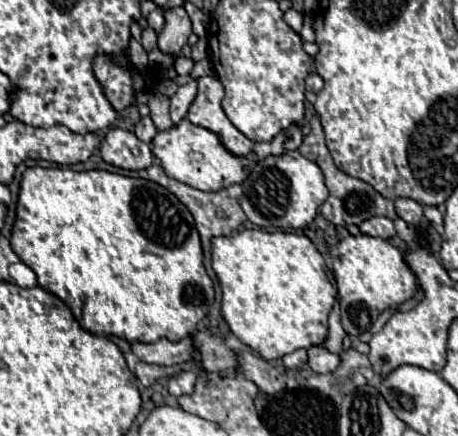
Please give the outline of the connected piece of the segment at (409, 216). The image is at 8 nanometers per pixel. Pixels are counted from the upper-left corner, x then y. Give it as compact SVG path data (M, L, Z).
M396 199L394 201L394 207L396 207L396 213L400 219L404 219L408 225L416 225L424 219L424 213L422 213L422 205L412 201L412 199Z

